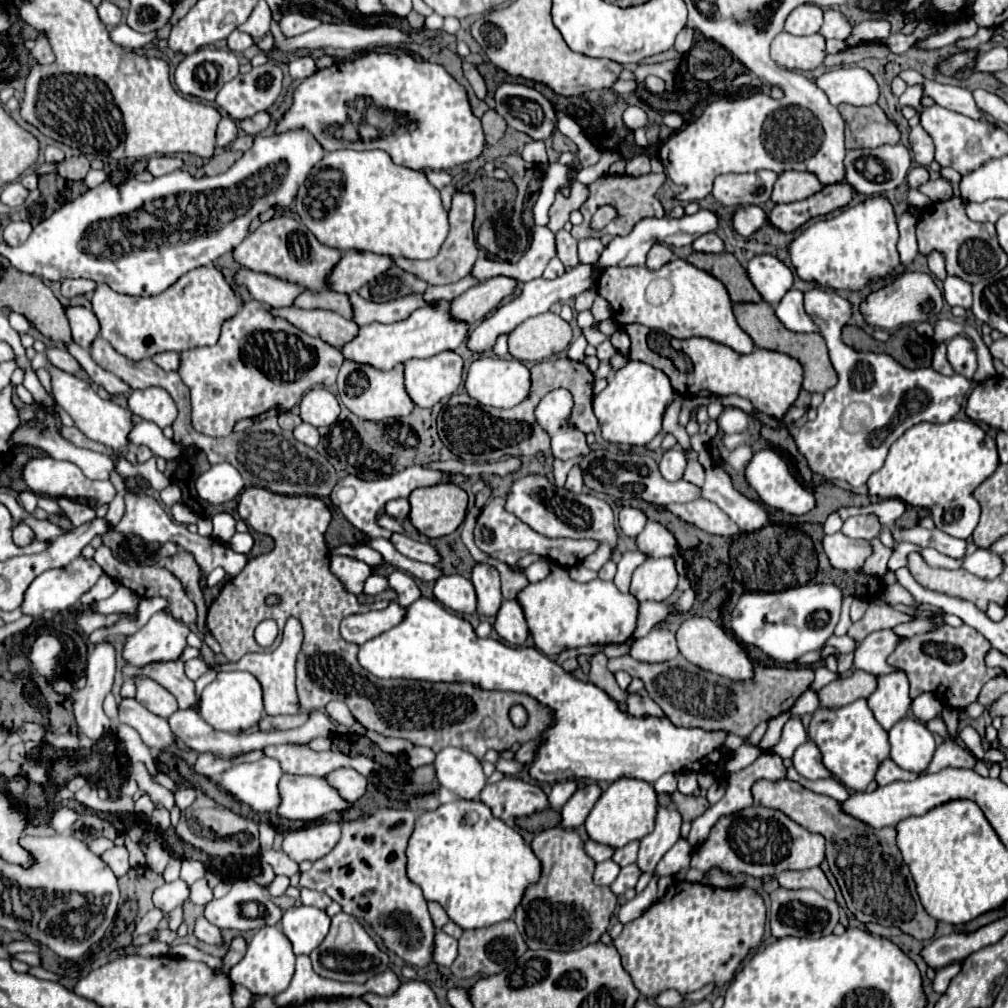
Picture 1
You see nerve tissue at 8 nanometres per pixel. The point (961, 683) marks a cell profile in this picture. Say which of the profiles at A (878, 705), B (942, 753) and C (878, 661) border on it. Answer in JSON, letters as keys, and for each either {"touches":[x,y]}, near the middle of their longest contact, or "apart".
{"A":{"touches":[908,681]},"B":"apart","C":{"touches":[891,653]}}

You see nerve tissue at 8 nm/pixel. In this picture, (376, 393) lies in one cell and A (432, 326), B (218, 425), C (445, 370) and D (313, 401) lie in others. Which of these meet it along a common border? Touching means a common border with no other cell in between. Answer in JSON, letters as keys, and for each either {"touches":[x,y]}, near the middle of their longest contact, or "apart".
{"A":{"touches":[373,366]},"B":{"touches":[338,373]},"C":{"touches":[405,387]},"D":{"touches":[338,398]}}

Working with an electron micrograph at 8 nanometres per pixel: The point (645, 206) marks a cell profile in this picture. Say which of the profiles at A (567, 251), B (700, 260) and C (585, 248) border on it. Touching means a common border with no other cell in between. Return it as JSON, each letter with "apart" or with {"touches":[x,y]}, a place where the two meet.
{"A":{"touches":[573,235]},"B":"apart","C":{"touches":[589,237]}}

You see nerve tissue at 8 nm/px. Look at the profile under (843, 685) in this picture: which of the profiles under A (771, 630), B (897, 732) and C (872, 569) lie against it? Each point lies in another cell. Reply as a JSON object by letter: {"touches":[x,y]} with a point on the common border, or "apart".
{"A":"apart","B":"apart","C":"apart"}

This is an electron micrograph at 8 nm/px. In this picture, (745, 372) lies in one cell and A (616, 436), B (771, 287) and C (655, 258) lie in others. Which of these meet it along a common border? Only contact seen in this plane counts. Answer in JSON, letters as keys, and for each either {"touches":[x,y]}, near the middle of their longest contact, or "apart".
{"A":{"touches":[659,370]},"B":"apart","C":"apart"}

